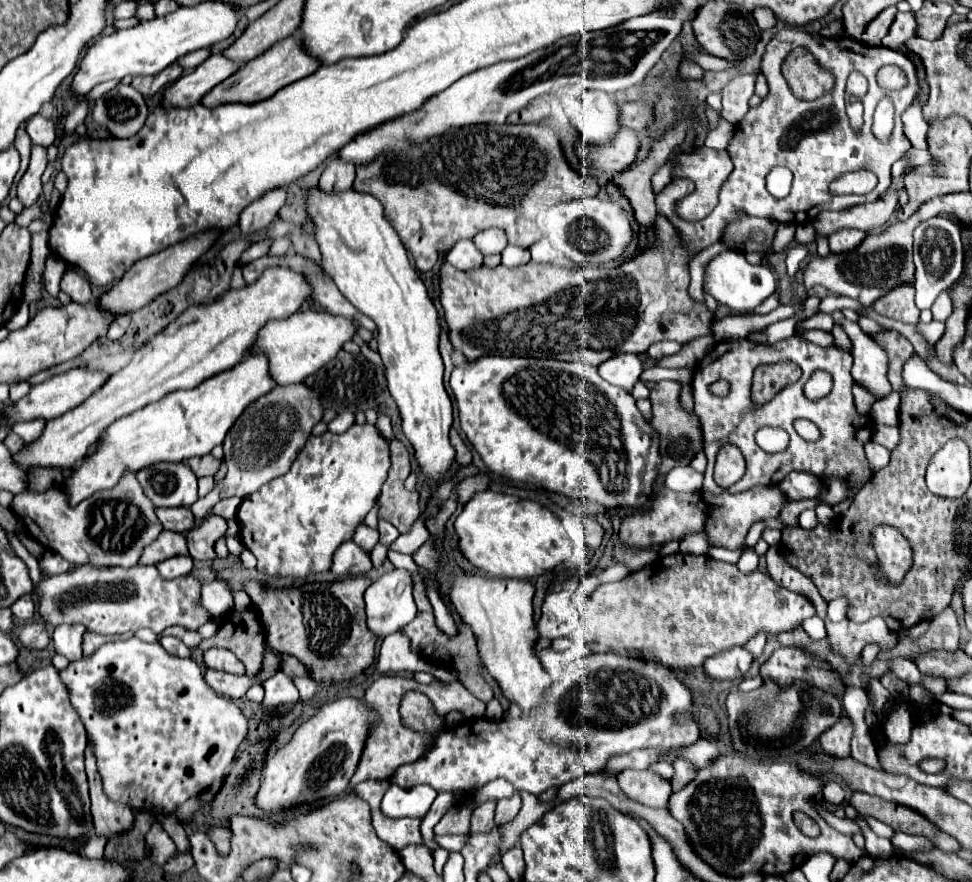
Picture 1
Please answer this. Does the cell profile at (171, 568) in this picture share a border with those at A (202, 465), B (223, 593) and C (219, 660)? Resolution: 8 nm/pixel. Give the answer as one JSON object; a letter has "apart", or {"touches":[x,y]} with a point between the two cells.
{"A":"apart","B":"apart","C":"apart"}

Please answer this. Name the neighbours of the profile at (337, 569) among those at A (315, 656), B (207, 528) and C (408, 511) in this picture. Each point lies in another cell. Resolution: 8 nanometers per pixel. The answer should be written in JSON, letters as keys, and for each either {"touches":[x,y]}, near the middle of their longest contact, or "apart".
{"A":{"touches":[352,576]},"B":"apart","C":"apart"}

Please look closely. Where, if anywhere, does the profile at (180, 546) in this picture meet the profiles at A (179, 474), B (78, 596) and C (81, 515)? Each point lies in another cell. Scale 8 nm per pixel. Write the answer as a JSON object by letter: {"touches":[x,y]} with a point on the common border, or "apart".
{"A":"apart","B":{"touches":[146,564]},"C":{"touches":[149,544]}}

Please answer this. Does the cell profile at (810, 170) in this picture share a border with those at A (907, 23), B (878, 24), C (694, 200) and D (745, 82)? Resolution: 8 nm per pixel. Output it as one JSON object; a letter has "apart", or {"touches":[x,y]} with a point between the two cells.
{"A":{"touches":[888,47]},"B":{"touches":[869,44]},"C":{"touches":[695,188]},"D":{"touches":[743,116]}}

